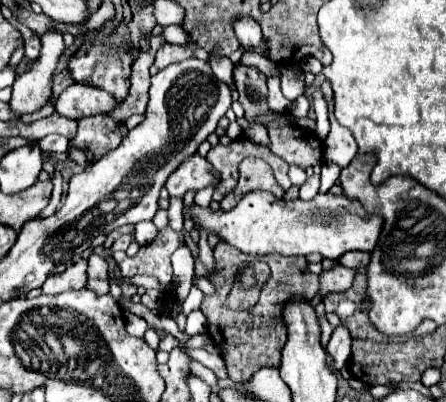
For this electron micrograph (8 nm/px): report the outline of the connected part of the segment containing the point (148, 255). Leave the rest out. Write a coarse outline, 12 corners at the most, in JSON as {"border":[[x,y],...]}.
{"border":[[171,226],[135,256],[113,252],[121,276],[171,284],[171,254],[185,242]]}

